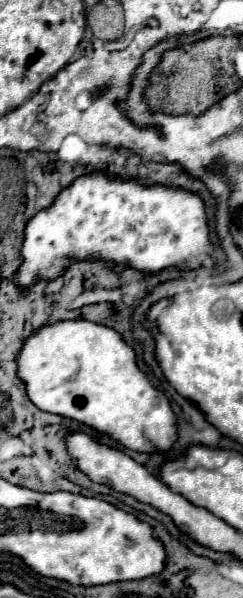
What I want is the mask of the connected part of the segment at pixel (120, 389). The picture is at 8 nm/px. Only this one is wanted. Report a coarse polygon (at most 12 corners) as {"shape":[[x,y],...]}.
{"shape":[[54,321],[16,365],[30,401],[134,451],[176,419],[106,325]]}

